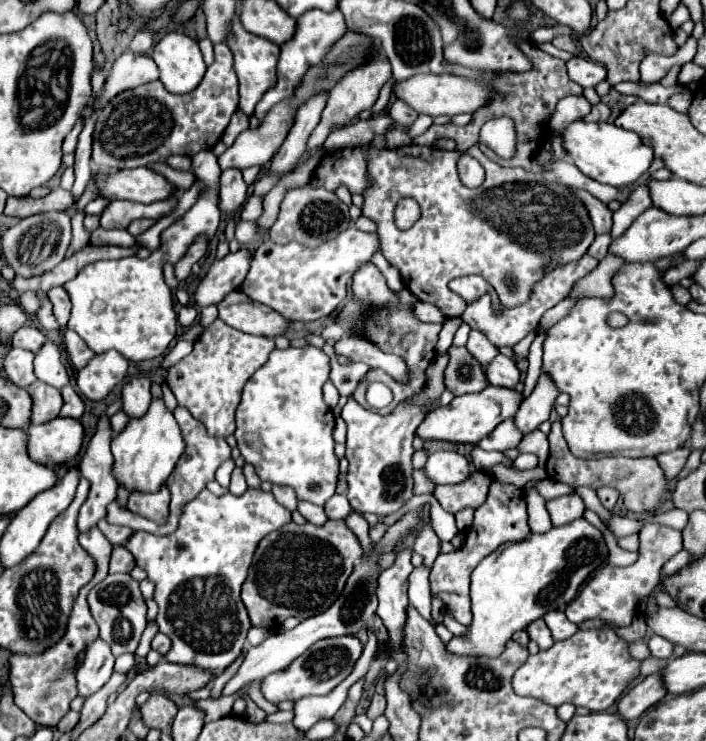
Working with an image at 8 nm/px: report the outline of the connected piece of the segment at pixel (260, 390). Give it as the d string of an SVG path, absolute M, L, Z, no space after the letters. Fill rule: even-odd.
M312 345L296 349L274 349L266 365L262 365L246 383L242 401L236 409L236 441L240 455L246 463L254 465L260 481L270 481L274 485L286 485L296 491L298 501L310 501L324 505L334 493L338 483L338 457L334 455L334 413L322 399L322 385L328 381L330 359L322 349ZM310 485L318 485L316 491Z

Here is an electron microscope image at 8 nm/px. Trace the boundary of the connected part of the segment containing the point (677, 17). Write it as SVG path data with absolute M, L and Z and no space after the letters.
M680 3L674 13L668 18L668 23L673 30L676 30L689 19L690 13L688 9Z

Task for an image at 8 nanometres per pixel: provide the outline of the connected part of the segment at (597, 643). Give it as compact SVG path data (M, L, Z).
M582 629L566 641L556 641L550 649L530 655L514 673L516 695L534 697L552 707L572 703L590 711L606 711L640 677L640 661L628 651L628 643L608 629Z

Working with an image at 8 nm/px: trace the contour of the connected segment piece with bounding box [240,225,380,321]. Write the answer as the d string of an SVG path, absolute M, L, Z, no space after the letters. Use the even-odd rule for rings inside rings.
M354 225L314 251L304 249L298 243L276 245L266 239L256 249L252 267L248 271L250 277L246 277L240 291L246 293L252 301L274 309L290 321L316 321L338 309L338 305L346 299L356 267L370 263L378 249L378 233L364 233Z

